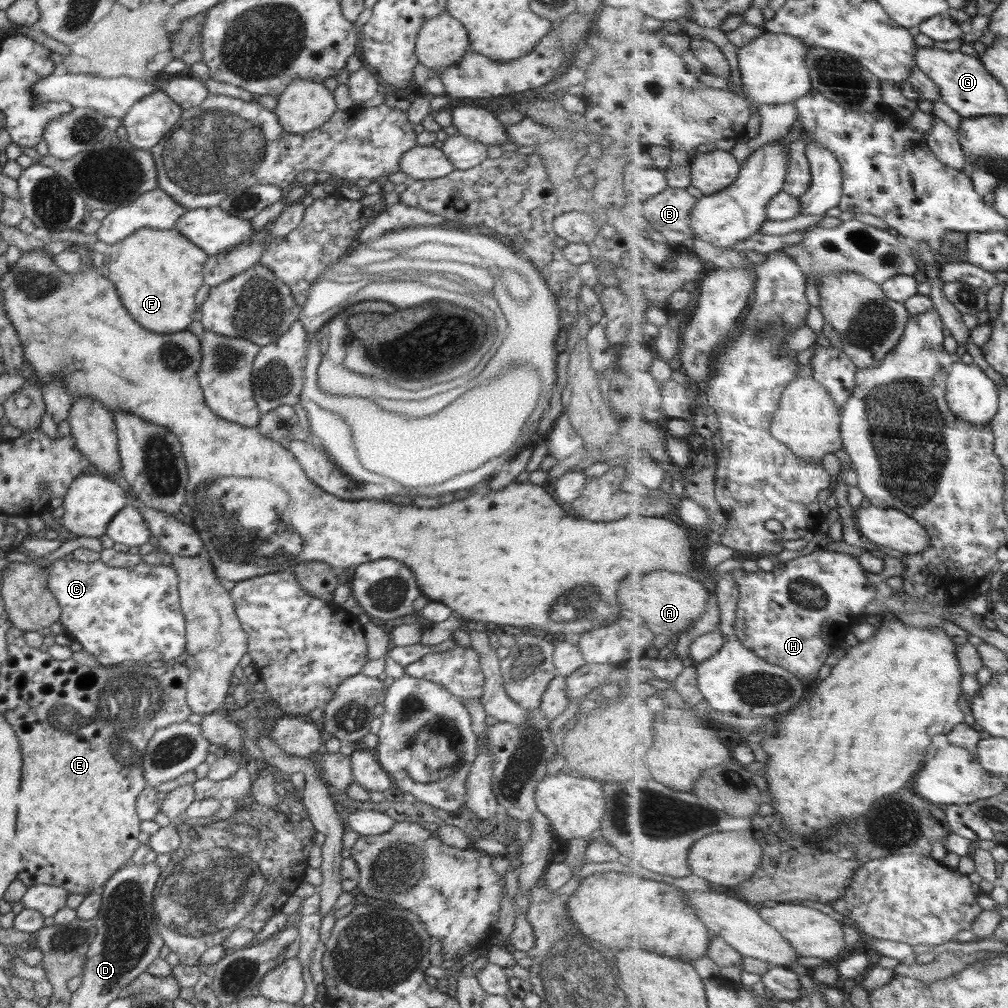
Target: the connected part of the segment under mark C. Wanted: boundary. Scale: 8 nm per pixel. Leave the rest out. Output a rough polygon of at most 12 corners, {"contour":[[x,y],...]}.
{"contour":[[55,560],[59,621],[103,666],[186,650],[172,566]]}

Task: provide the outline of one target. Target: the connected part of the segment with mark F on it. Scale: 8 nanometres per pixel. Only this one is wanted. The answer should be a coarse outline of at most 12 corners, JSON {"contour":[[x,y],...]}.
{"contour":[[174,228],[110,246],[107,279],[140,326],[187,330],[208,257]]}

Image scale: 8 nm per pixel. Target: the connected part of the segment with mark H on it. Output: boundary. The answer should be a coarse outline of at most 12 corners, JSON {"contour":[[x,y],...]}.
{"contour":[[823,546],[733,572],[740,640],[807,686],[878,596]]}

